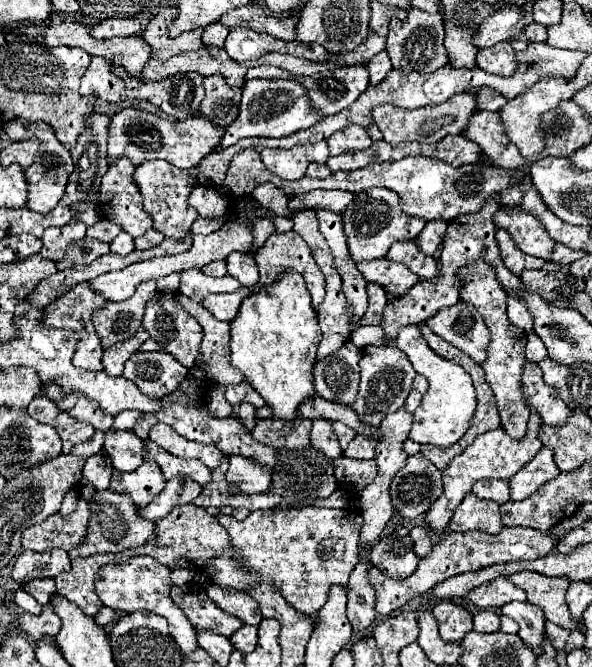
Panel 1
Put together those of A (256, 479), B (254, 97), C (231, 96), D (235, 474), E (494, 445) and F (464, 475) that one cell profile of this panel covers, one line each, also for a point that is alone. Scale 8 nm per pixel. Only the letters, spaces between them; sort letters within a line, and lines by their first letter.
A D
B
C
E F

